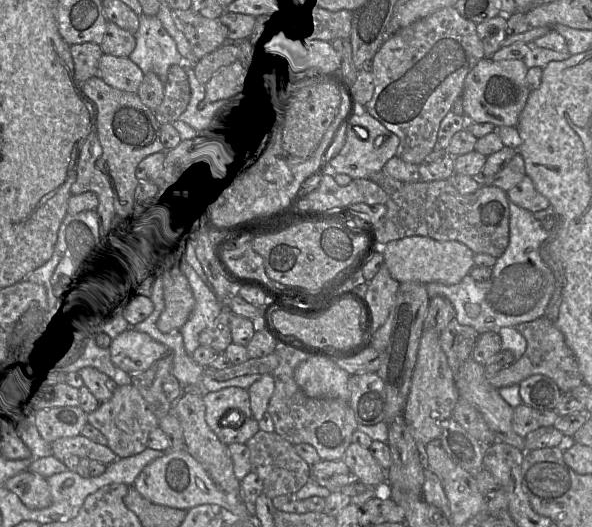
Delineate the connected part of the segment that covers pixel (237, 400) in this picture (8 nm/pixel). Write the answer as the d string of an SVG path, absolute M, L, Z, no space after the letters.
M227 387L203 396L205 420L210 429L216 432L220 428L220 420L231 410L240 411L245 418L252 418L249 394L240 387Z

